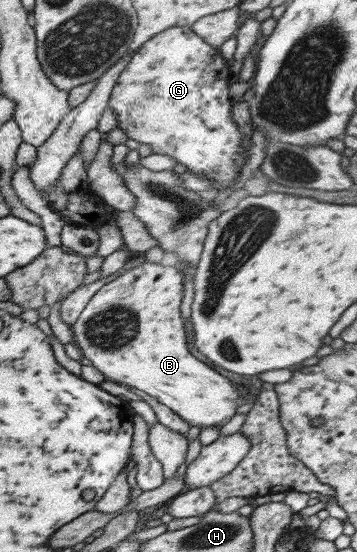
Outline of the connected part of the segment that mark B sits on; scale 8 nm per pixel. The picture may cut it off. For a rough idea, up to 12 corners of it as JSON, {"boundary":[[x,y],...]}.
{"boundary":[[177,266],[107,283],[71,325],[101,371],[191,427],[242,404],[189,353]]}

